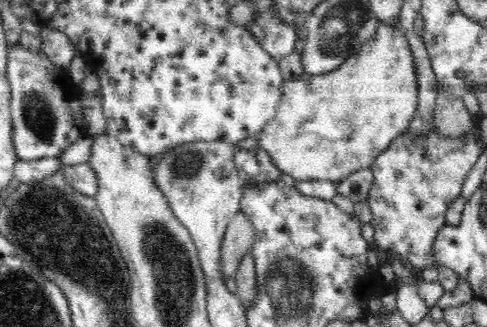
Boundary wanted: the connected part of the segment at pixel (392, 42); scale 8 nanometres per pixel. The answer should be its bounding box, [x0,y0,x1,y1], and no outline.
[255,20,419,183]

